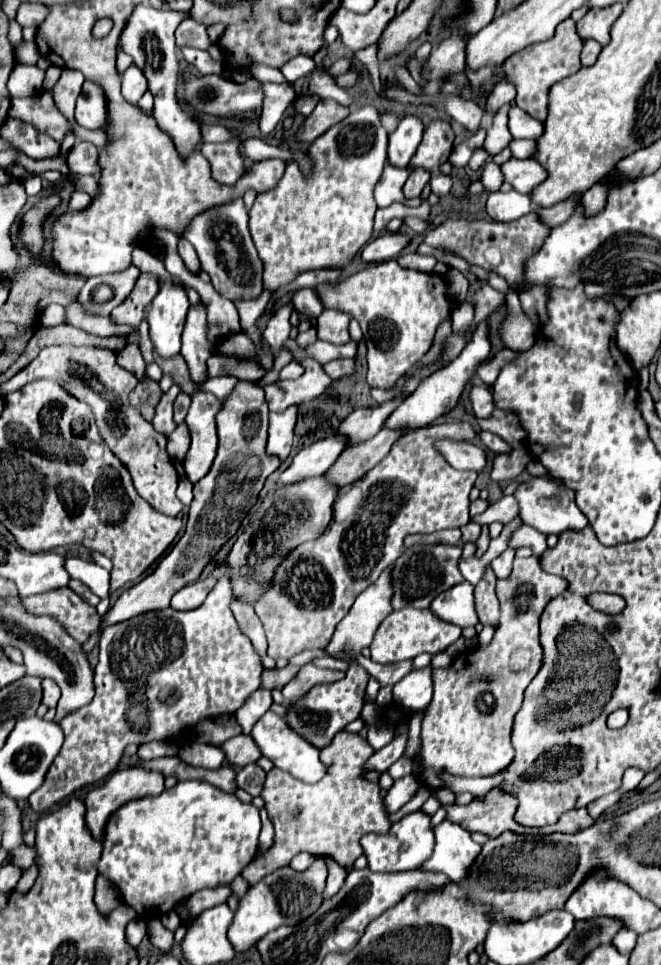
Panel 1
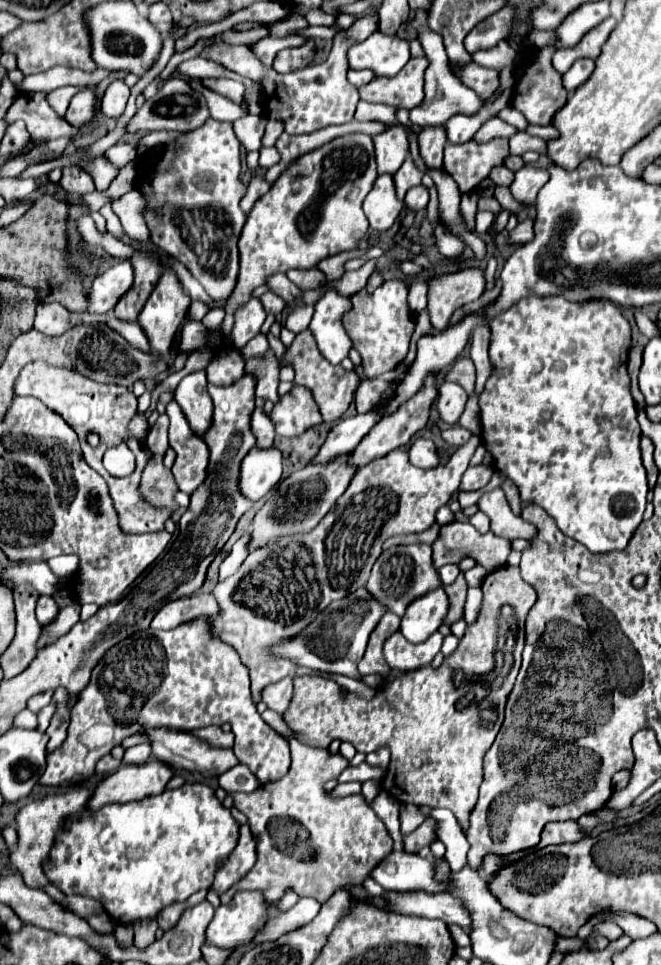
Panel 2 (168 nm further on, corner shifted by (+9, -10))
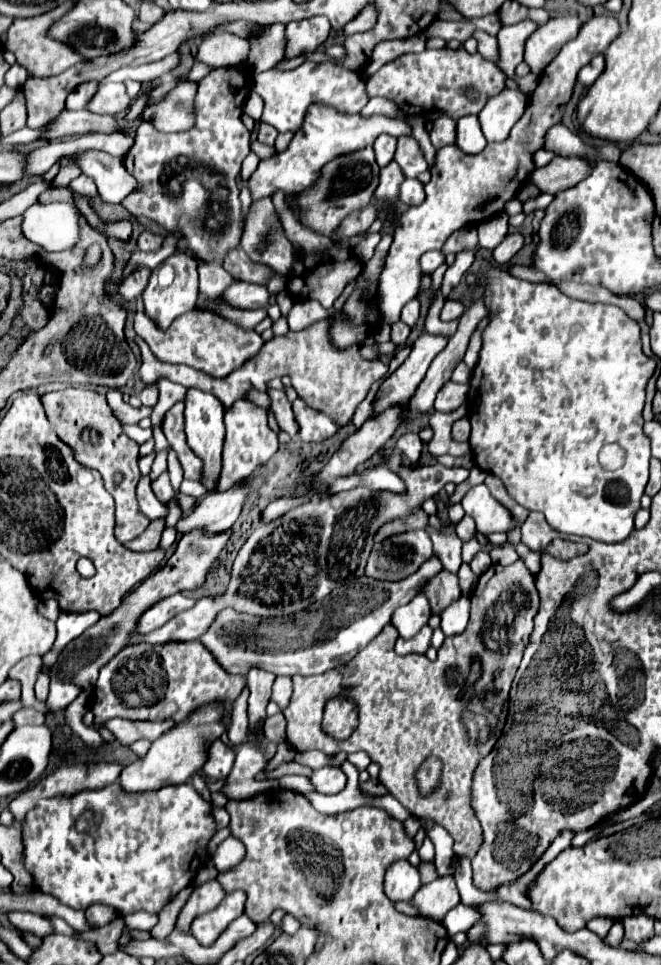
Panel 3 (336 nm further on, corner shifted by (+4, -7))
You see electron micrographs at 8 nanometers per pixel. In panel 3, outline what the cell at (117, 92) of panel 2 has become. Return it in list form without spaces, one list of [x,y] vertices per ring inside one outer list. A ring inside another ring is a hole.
[[[102,83],[96,91],[96,95],[92,97],[92,101],[88,103],[88,109],[94,113],[122,113],[130,107],[130,97],[126,93],[124,83]]]

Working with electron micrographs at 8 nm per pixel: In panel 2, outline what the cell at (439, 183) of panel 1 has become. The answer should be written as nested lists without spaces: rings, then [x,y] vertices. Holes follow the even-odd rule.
[[[415,186],[415,188],[409,188],[407,194],[405,194],[405,206],[409,210],[423,210],[427,208],[427,202],[429,202],[429,192],[425,186]]]

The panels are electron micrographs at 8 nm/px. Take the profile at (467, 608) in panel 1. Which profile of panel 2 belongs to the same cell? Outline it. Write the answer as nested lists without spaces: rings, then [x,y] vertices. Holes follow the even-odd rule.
[[[441,588],[431,590],[429,594],[423,594],[421,598],[413,600],[407,606],[405,616],[401,618],[399,632],[409,642],[425,642],[441,626],[447,608],[449,608],[449,602],[443,590]]]

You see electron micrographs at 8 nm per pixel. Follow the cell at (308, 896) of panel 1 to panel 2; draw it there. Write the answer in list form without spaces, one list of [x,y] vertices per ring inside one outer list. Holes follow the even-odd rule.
[[[237,892],[229,904],[221,904],[215,910],[211,924],[205,930],[205,944],[221,948],[241,948],[251,944],[253,932],[257,932],[269,906],[257,892]]]

